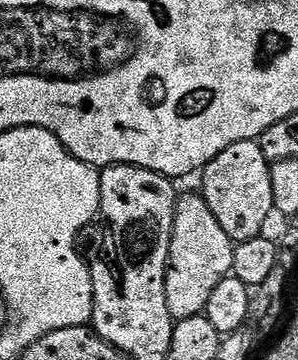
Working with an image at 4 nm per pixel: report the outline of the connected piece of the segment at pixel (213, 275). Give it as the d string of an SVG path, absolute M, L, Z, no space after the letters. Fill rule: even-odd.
M181 193L176 199L166 276L166 308L170 308L173 319L204 314L214 288L232 273L235 251L232 237L218 224L214 212L210 212L203 193Z

